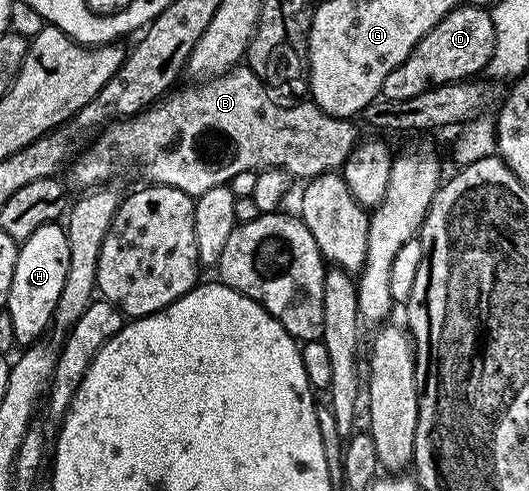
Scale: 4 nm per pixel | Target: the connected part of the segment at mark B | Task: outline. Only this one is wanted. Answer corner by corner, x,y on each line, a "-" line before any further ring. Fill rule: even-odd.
234,65
224,75
216,75
193,86
197,87
185,87
182,91
174,90
166,94
139,115
108,124
96,136
98,139
89,148
86,146
80,152
81,156
76,156
78,159
73,167
73,175
78,185
85,187
81,189
100,188
110,182
112,175
125,175
133,170
141,171
142,177
150,184
174,187
194,197
207,193
207,189
226,186
230,179
244,170
260,172
266,168
281,168
290,177
308,181
324,171
337,171
344,167
347,157
359,141
352,120
328,115
312,101
297,103
294,107
280,107
272,103
266,84
247,65
-
212,135
221,142
225,150
222,155
205,155
201,148
201,139
209,139

